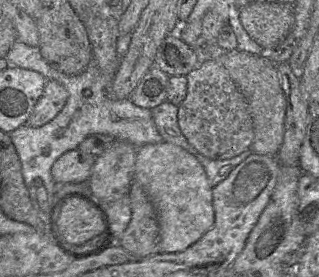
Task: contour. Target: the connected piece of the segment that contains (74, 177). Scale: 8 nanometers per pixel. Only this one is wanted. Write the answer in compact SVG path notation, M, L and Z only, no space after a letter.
M77 149L69 150L55 160L51 175L55 183L87 183L95 158Z

